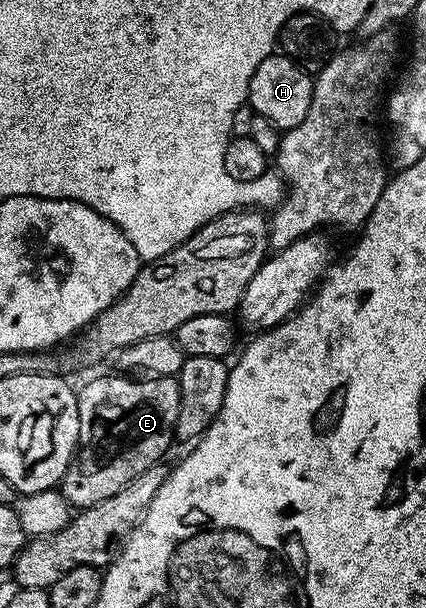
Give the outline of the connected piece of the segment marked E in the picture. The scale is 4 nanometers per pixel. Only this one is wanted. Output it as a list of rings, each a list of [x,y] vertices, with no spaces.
[[[121,373],[101,375],[90,383],[85,383],[77,391],[77,412],[79,413],[79,437],[77,450],[69,463],[65,476],[61,478],[59,490],[70,508],[84,509],[115,497],[139,473],[151,469],[166,457],[165,450],[174,446],[173,430],[175,417],[179,417],[179,385],[171,375],[154,375],[152,377],[126,377]]]

